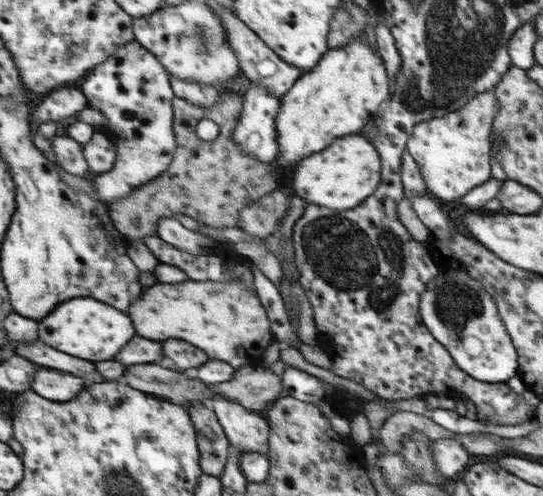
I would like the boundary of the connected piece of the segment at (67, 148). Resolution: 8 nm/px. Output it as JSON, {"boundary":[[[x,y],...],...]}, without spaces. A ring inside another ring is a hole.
{"boundary":[[[56,136],[51,142],[57,164],[64,171],[72,175],[86,175],[90,168],[89,160],[86,159],[84,144],[72,139],[72,137]]]}

